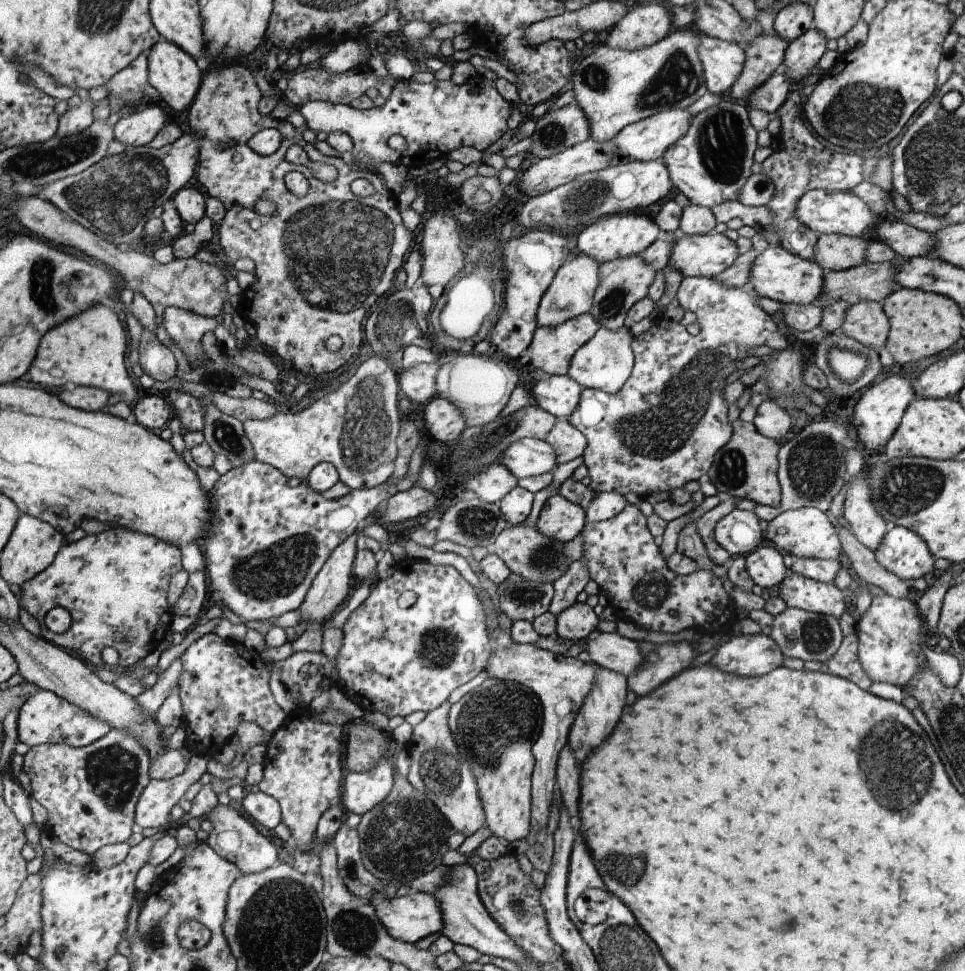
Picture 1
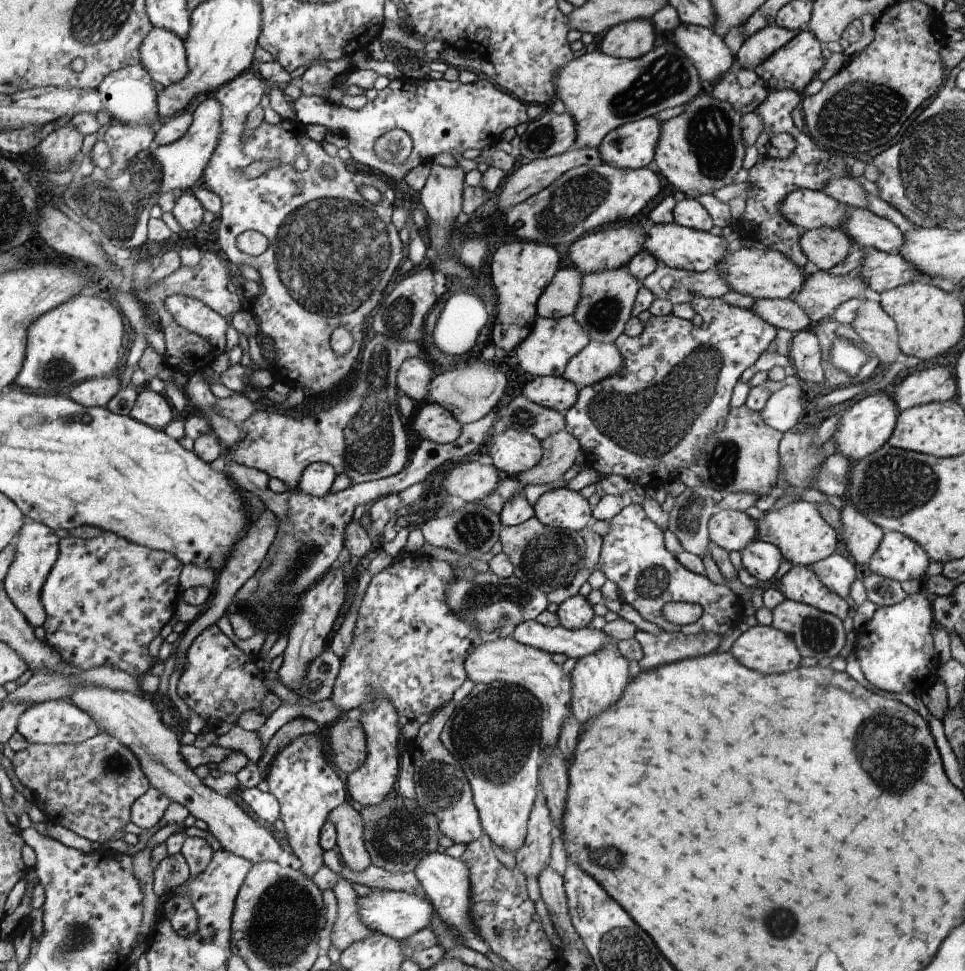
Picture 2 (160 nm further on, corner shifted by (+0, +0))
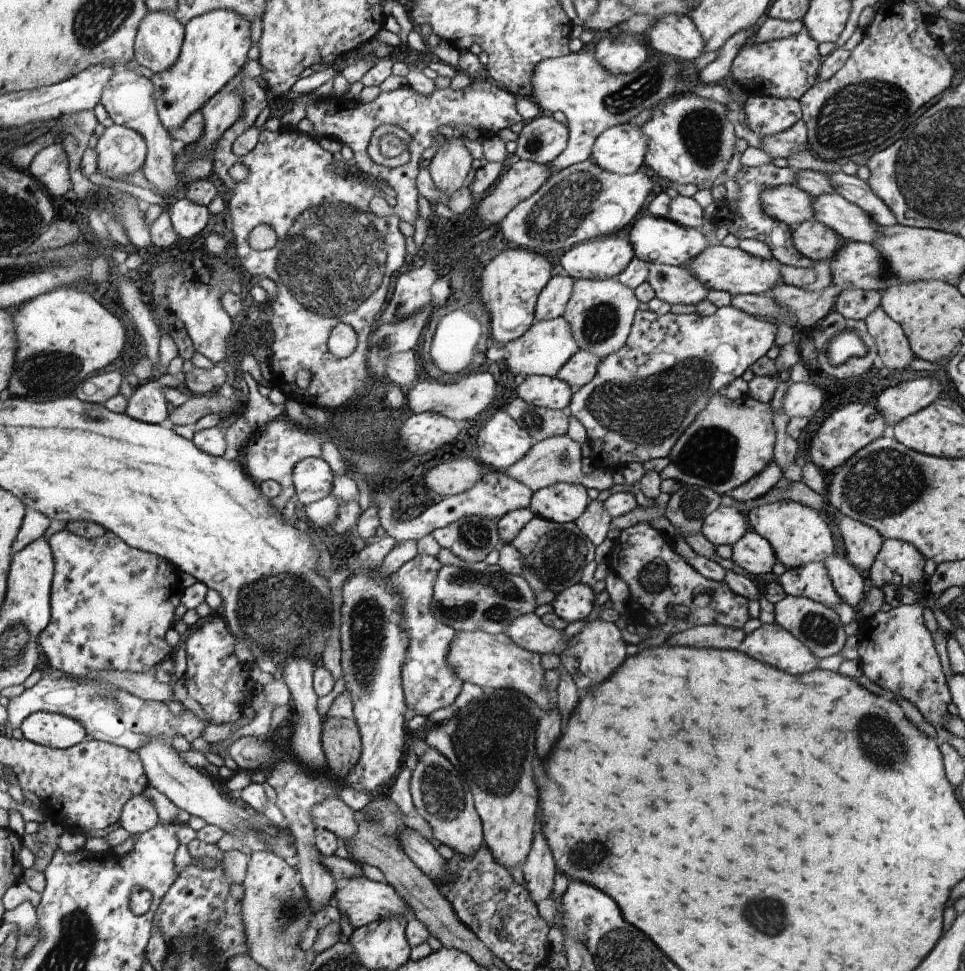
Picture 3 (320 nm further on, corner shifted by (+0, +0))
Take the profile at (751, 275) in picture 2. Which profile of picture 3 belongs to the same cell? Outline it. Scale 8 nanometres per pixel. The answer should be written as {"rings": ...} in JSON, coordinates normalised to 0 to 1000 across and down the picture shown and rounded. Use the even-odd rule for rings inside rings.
{"rings":[[[734,252],[721,266],[717,266],[709,276],[717,281],[734,299],[750,300],[756,305],[766,303],[794,303],[809,288],[807,271],[776,263],[772,256],[750,252]]]}

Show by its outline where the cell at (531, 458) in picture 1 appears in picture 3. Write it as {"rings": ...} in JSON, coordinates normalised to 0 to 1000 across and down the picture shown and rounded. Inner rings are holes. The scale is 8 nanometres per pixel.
{"rings":[[[516,422],[508,426],[497,441],[496,475],[522,486],[535,475],[541,474],[553,457],[548,445],[525,423]]]}

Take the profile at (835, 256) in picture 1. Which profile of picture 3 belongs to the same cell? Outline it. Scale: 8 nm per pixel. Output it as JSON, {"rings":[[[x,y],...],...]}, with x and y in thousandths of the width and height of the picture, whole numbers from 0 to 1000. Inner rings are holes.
{"rings":[[[844,225],[822,234],[821,239],[825,257],[842,269],[860,270],[870,255],[867,241]]]}

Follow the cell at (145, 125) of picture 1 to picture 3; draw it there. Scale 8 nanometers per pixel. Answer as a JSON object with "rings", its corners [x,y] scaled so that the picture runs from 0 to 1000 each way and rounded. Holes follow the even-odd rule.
{"rings":[[[128,129],[110,132],[98,154],[102,159],[101,175],[104,177],[139,179],[151,169],[151,143]]]}

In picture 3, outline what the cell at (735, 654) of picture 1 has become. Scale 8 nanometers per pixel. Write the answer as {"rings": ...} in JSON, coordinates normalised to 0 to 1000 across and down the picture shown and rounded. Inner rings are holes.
{"rings":[[[804,641],[790,642],[785,648],[774,653],[766,670],[819,694],[830,695],[848,689],[851,680]]]}

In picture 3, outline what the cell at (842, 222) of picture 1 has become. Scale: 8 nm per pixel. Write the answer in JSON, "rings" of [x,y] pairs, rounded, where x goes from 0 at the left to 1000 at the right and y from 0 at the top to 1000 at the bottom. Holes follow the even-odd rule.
{"rings":[[[824,189],[789,196],[788,204],[791,217],[799,226],[815,230],[820,235],[844,222],[841,203]]]}

